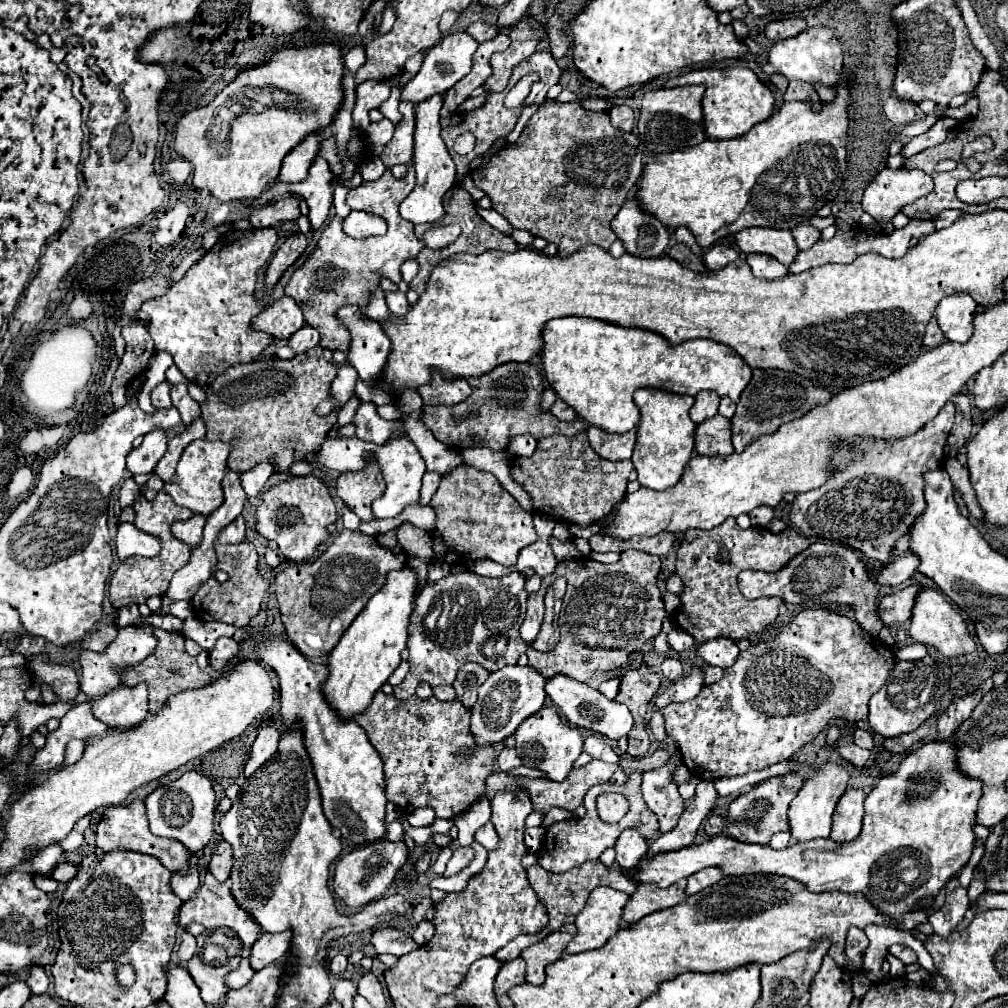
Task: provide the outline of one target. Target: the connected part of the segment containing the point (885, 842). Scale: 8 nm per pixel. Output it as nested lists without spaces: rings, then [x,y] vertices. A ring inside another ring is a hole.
[[[952,739],[944,743],[926,743],[920,749],[908,753],[908,757],[900,763],[900,769],[892,775],[886,775],[878,781],[872,793],[864,801],[864,821],[862,831],[852,843],[836,843],[832,839],[814,839],[808,843],[796,843],[782,851],[776,851],[768,845],[750,845],[730,839],[726,835],[718,835],[706,843],[690,845],[680,851],[670,851],[652,857],[648,863],[640,867],[636,879],[640,883],[654,883],[658,887],[670,887],[672,883],[702,871],[704,867],[720,867],[724,875],[784,875],[800,881],[808,891],[860,891],[882,915],[890,915],[890,919],[900,929],[912,929],[928,919],[928,909],[934,907],[934,901],[924,905],[920,899],[936,897],[940,889],[948,883],[952,875],[956,875],[970,859],[974,851],[976,835],[972,831],[976,819],[976,805],[982,795],[982,783],[978,779],[964,777],[956,767],[956,749],[952,749]]]

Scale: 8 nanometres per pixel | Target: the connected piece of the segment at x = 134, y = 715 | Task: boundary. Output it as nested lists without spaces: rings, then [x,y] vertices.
[[[138,683],[136,687],[116,687],[116,691],[95,698],[92,709],[96,719],[112,729],[136,727],[148,715],[148,687],[144,687],[144,683]]]

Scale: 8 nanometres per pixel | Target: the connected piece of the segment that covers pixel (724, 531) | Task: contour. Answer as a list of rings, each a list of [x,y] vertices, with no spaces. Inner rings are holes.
[[[726,519],[710,531],[690,529],[684,533],[676,553],[676,575],[682,579],[684,591],[680,593],[682,605],[672,615],[672,621],[694,637],[692,651],[696,651],[700,643],[716,637],[738,641],[740,637],[750,637],[752,633],[766,629],[778,617],[778,607],[782,601],[774,597],[748,601],[740,593],[736,577],[744,569],[778,571],[808,545],[810,539],[802,537],[794,527],[786,527],[782,533],[772,533],[762,527],[740,529],[736,519]]]

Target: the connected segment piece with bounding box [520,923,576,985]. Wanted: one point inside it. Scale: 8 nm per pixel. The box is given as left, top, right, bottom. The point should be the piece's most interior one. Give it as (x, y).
(537, 956)

